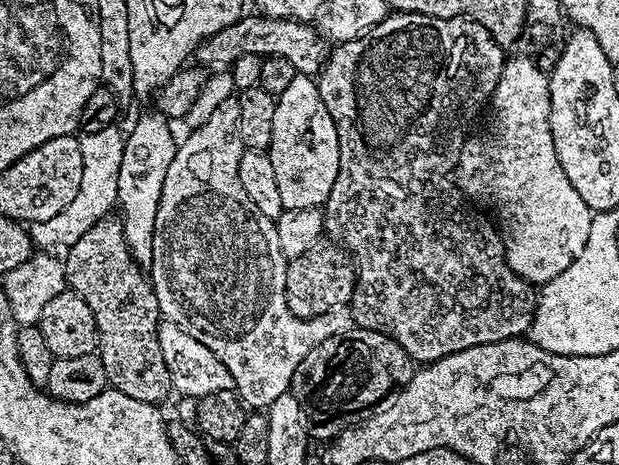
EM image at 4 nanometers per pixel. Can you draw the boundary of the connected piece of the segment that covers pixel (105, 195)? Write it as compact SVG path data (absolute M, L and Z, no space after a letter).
M114 126L86 132L80 137L81 154L83 158L83 178L79 182L79 194L55 218L47 218L43 222L28 225L27 231L34 245L41 250L53 250L56 244L68 246L74 244L91 226L110 215L117 203L117 178L119 176L119 162L123 160L125 136L120 127Z

